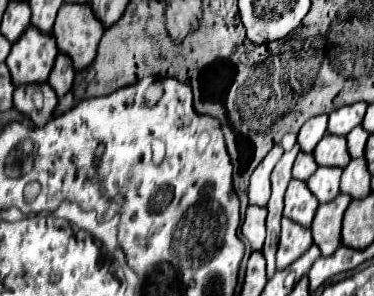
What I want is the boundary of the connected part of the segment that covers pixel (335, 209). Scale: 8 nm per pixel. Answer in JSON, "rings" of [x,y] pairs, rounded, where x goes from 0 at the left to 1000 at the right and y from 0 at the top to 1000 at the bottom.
{"rings":[[[906,659],[896,679],[880,679],[874,693],[853,693],[832,780],[837,780],[837,814],[853,828],[864,861],[896,855],[896,841],[912,821],[912,747],[922,726],[922,706],[933,699],[939,666]]]}

